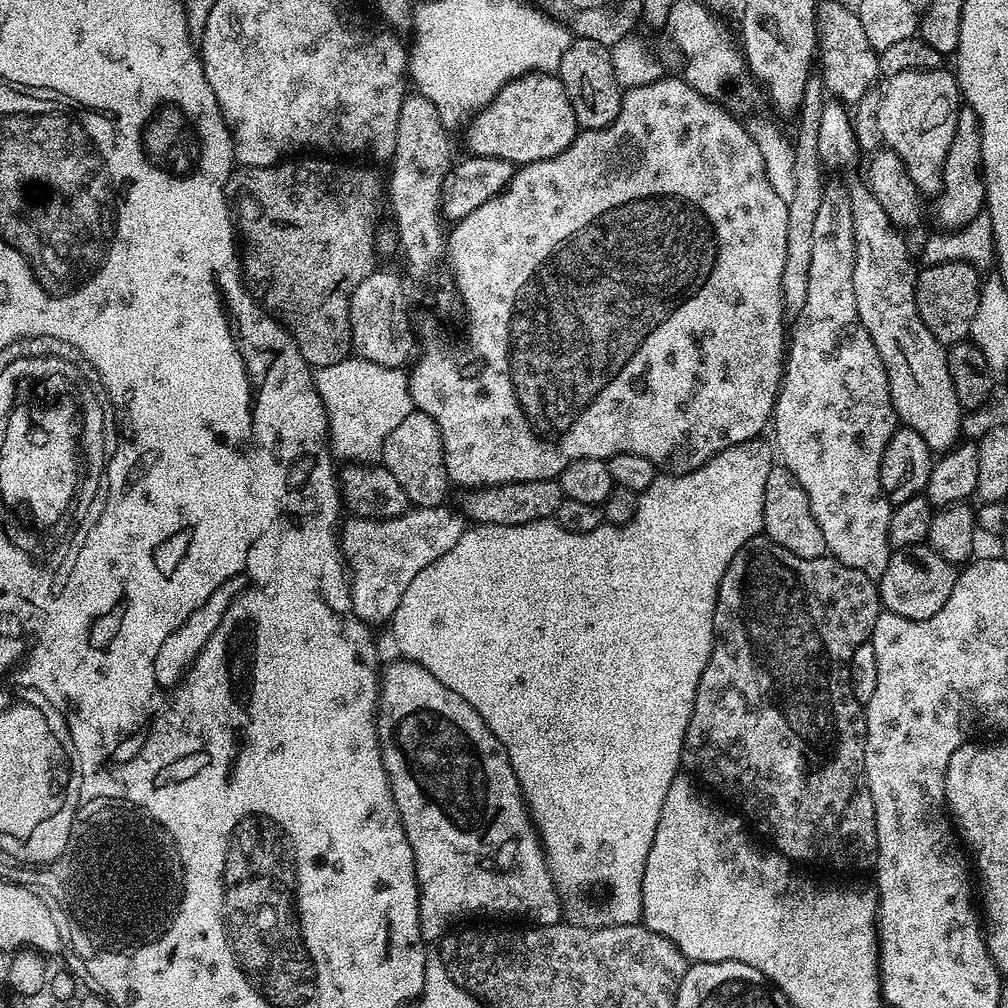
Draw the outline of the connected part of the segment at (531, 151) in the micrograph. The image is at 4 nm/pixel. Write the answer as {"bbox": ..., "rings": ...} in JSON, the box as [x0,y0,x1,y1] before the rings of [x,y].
{"bbox":[467,71,578,166],"rings":[[[537,71],[527,72],[520,79],[512,80],[506,86],[502,86],[498,95],[486,107],[475,113],[474,119],[468,126],[467,151],[471,155],[502,158],[509,160],[514,166],[538,162],[562,154],[562,150],[566,150],[566,146],[574,142],[578,131],[574,106],[570,106],[570,98],[566,98],[566,90],[562,86],[559,75]]]}

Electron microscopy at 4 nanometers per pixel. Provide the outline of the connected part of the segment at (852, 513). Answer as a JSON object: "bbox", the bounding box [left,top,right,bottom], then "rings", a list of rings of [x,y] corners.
{"bbox":[770,183,898,578],"rings":[[[829,183],[824,189],[822,204],[818,206],[818,216],[814,218],[814,232],[810,238],[810,286],[806,289],[806,306],[802,306],[802,314],[794,317],[793,326],[790,328],[790,339],[786,344],[786,359],[784,361],[784,374],[780,381],[780,393],[776,395],[776,405],[772,407],[770,421],[771,431],[776,431],[774,448],[778,453],[779,463],[794,474],[794,478],[806,490],[806,498],[810,502],[810,510],[814,514],[814,522],[818,522],[818,530],[822,530],[822,538],[826,538],[828,555],[838,562],[842,562],[847,568],[862,570],[862,574],[878,578],[882,570],[886,570],[890,555],[888,531],[890,530],[890,518],[892,517],[893,503],[884,495],[880,485],[880,463],[882,454],[890,442],[890,438],[896,433],[898,421],[896,411],[890,398],[890,386],[886,378],[886,370],[882,366],[882,358],[878,358],[878,350],[874,350],[874,342],[870,334],[862,326],[858,318],[858,306],[854,302],[854,258],[856,247],[854,246],[854,218],[852,217],[852,197],[849,189],[840,184]]]}

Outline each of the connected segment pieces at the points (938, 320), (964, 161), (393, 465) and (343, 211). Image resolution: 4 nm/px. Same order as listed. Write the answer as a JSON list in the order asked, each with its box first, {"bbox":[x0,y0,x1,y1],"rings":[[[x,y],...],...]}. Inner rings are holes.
[{"bbox":[916,262,981,344],"rings":[[[966,262],[929,263],[927,267],[916,277],[918,314],[922,322],[926,322],[926,330],[930,330],[940,344],[963,344],[969,339],[970,322],[974,322],[974,314],[978,310],[981,273]]]},{"bbox":[935,106,985,230],"rings":[[[967,106],[961,107],[956,117],[956,133],[954,142],[946,154],[944,163],[944,180],[940,183],[940,191],[935,197],[936,220],[941,229],[951,230],[961,228],[970,218],[985,211],[984,198],[984,163],[982,162],[982,134],[980,133],[980,119],[974,110]]]},{"bbox":[380,410,450,508],"rings":[[[413,410],[406,414],[406,419],[400,423],[386,438],[380,448],[380,460],[384,468],[394,474],[402,490],[406,490],[409,501],[418,508],[439,508],[445,503],[450,489],[448,471],[444,461],[442,434],[434,422],[426,414]]]},{"bbox":[227,158,386,368],"rings":[[[288,158],[279,164],[271,164],[265,168],[237,167],[228,180],[227,191],[230,193],[230,208],[234,213],[234,223],[238,229],[238,236],[248,245],[242,248],[242,279],[251,295],[275,319],[287,328],[294,338],[302,358],[309,368],[329,368],[334,362],[342,362],[353,355],[352,327],[350,326],[350,298],[352,291],[371,272],[377,271],[378,253],[376,251],[376,233],[381,227],[380,207],[386,204],[386,184],[372,168],[359,168],[356,164],[339,164],[336,160],[296,160],[300,158]]]}]

